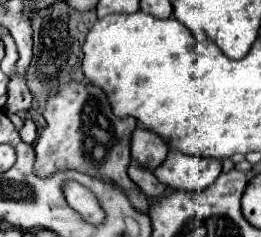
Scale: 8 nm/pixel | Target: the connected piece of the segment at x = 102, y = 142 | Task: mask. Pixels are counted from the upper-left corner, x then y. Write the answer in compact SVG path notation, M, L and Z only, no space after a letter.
M68 79L58 87L56 93L46 97L42 117L46 119L46 129L40 133L38 143L34 145L38 157L36 161L38 175L46 177L66 169L74 169L90 177L104 175L126 191L128 199L138 211L148 213L146 195L130 181L126 173L132 161L130 135L138 123L134 117L116 117L112 113L112 105L108 105L108 95L100 87L76 79Z

